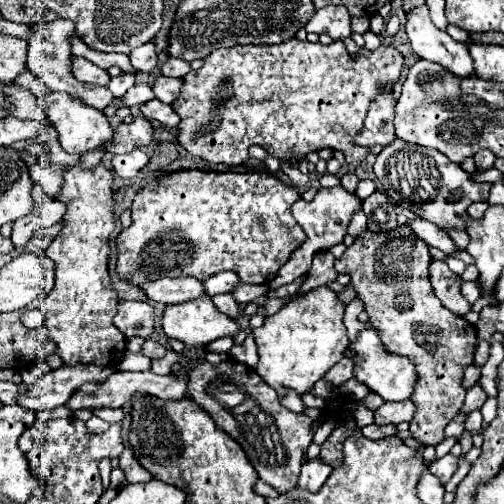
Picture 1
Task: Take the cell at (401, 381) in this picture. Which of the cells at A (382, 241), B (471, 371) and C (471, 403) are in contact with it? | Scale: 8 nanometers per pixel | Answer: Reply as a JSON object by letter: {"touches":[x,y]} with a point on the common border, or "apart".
{"A":{"touches":[410,361]},"B":"apart","C":"apart"}

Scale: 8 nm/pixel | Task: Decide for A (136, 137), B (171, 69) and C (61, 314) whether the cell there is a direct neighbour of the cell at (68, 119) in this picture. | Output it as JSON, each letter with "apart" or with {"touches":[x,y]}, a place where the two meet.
{"A":{"touches":[109,139]},"B":"apart","C":{"touches":[60,142]}}

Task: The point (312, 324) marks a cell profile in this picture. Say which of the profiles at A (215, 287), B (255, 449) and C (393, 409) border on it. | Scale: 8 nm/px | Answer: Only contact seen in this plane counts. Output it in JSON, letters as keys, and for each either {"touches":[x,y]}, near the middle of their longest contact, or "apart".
{"A":"apart","B":{"touches":[265,382]},"C":"apart"}

